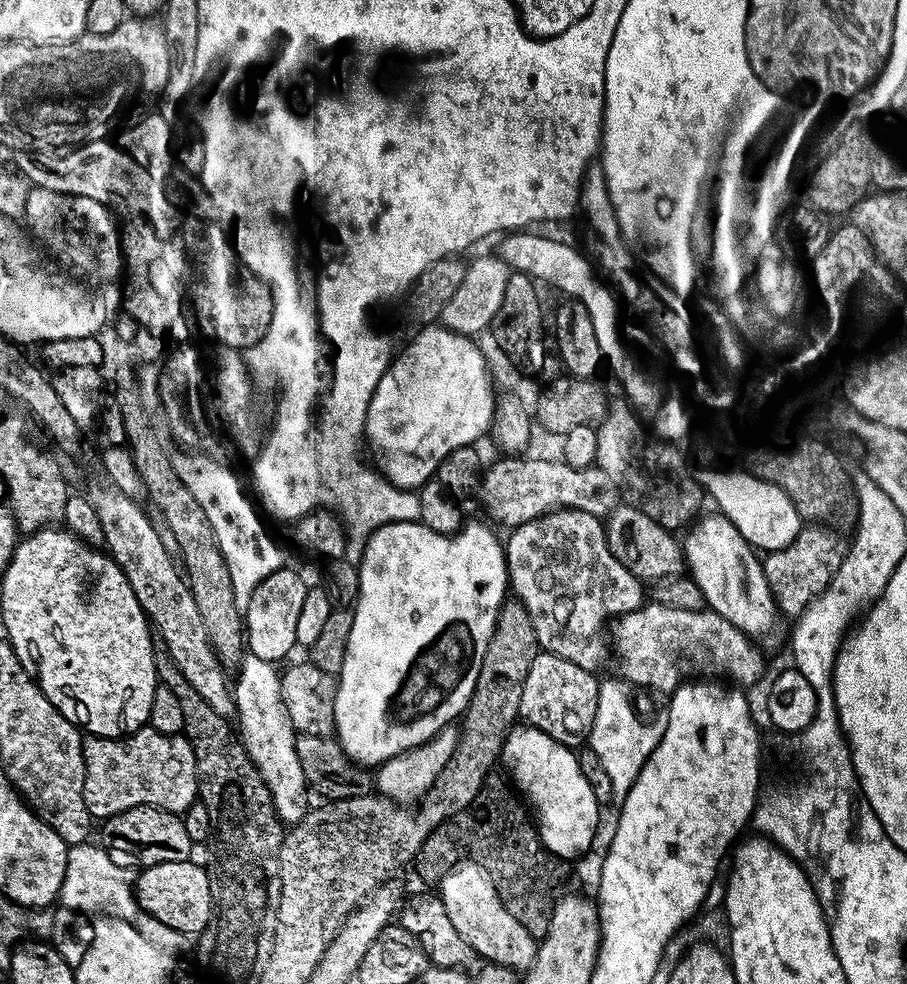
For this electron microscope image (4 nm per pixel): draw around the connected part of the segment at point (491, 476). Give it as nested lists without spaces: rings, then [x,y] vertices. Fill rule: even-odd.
[[[508,454],[503,458],[505,460],[496,460],[493,464],[491,461],[487,465],[478,496],[484,499],[485,508],[493,516],[491,519],[497,525],[505,524],[508,530],[557,509],[577,508],[607,518],[621,503],[621,485],[615,476],[599,466],[571,468],[556,458],[540,460],[521,458],[516,454]]]

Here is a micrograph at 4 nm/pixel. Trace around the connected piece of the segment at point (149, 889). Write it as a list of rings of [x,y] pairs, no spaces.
[[[189,858],[182,862],[150,864],[134,880],[136,900],[140,903],[141,910],[158,918],[162,926],[170,926],[185,934],[198,934],[208,925],[208,914],[212,906],[205,865],[195,864],[194,861],[195,859]]]

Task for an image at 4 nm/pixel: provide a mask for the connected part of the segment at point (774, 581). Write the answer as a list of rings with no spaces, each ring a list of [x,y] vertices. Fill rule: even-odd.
[[[804,526],[788,546],[776,552],[768,552],[763,557],[766,582],[770,586],[776,605],[785,617],[795,618],[803,614],[828,589],[828,583],[842,565],[848,552],[849,541],[843,540],[831,527]]]

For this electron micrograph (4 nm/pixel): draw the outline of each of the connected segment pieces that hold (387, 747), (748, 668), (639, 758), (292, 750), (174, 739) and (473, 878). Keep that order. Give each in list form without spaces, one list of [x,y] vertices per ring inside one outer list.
[[[476,520],[473,524],[465,523],[455,534],[445,534],[430,530],[419,522],[398,522],[382,526],[378,530],[374,530],[374,534],[368,537],[364,547],[364,557],[360,559],[358,565],[360,593],[352,614],[350,642],[346,642],[346,662],[342,662],[334,698],[334,722],[336,723],[334,736],[340,741],[340,749],[352,763],[361,766],[382,765],[396,755],[422,746],[428,740],[434,739],[440,731],[463,717],[464,709],[467,708],[470,698],[474,694],[474,686],[478,682],[478,670],[482,670],[482,658],[486,654],[486,646],[496,633],[496,615],[500,613],[500,607],[504,605],[506,593],[510,588],[505,545],[501,538],[499,540],[496,537],[495,530],[497,531],[497,529],[491,523],[488,524]]]
[[[648,602],[619,617],[611,628],[610,644],[615,659],[620,659],[619,675],[629,685],[671,694],[693,678],[719,678],[745,686],[764,672],[765,653],[742,630],[711,610],[678,610]]]
[[[606,678],[600,680],[600,689],[598,690],[598,710],[594,714],[594,722],[592,723],[592,727],[590,731],[587,733],[586,740],[587,743],[594,750],[594,754],[598,754],[598,762],[602,762],[603,768],[606,770],[606,775],[609,776],[610,780],[614,780],[614,776],[612,776],[612,772],[616,774],[616,778],[618,780],[628,780],[628,785],[630,786],[630,782],[635,782],[638,778],[638,774],[642,770],[642,766],[644,765],[644,760],[646,758],[650,758],[650,754],[660,745],[660,740],[656,736],[652,736],[650,738],[650,742],[640,742],[640,738],[636,738],[638,742],[630,742],[632,738],[632,728],[630,728],[630,724],[637,720],[641,713],[637,711],[636,708],[632,709],[630,705],[628,705],[628,696],[624,693],[624,688],[626,689],[626,684],[623,679],[615,678],[616,680],[606,680]]]
[[[245,653],[240,660],[232,688],[236,704],[236,726],[241,744],[247,750],[252,764],[259,770],[268,792],[272,796],[276,816],[286,824],[293,824],[310,809],[310,789],[305,782],[301,763],[296,752],[297,733],[282,704],[279,671],[271,661]]]
[[[147,726],[127,736],[83,737],[84,801],[89,817],[103,822],[134,806],[154,806],[183,814],[198,798],[196,759],[183,736],[167,736]]]
[[[463,860],[452,865],[441,877],[438,887],[438,898],[443,902],[454,930],[457,930],[462,940],[471,946],[475,955],[481,955],[486,958],[485,961],[493,964],[503,965],[504,948],[523,946],[525,937],[516,936],[518,925],[514,914],[510,914],[502,906],[492,880],[476,863]]]

